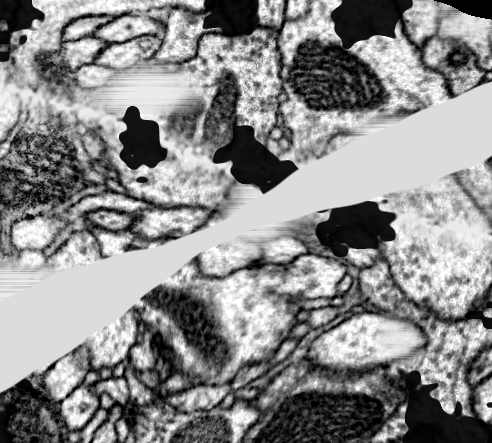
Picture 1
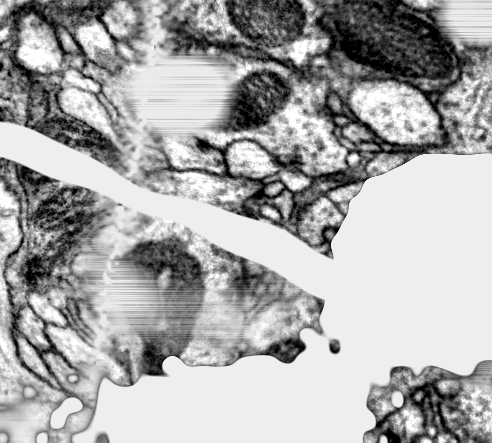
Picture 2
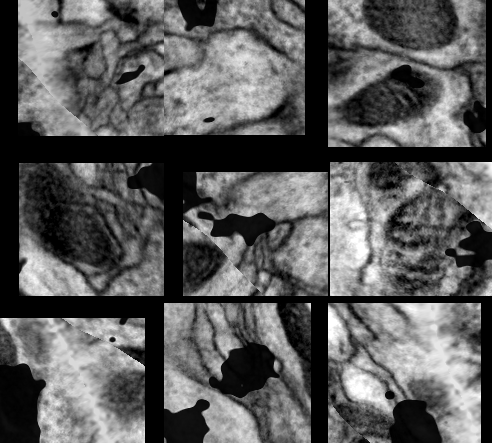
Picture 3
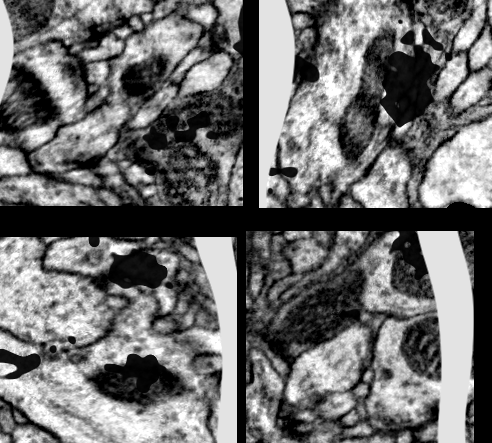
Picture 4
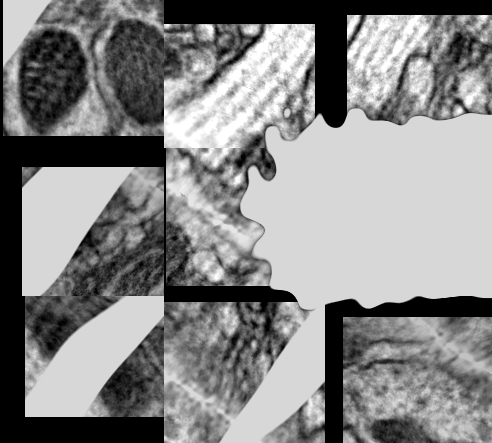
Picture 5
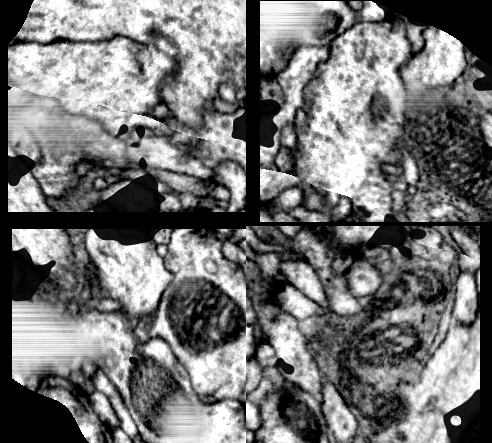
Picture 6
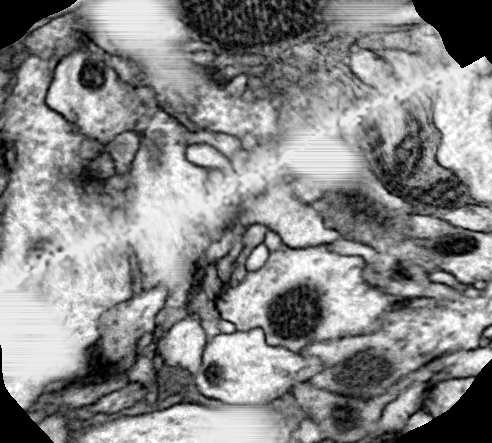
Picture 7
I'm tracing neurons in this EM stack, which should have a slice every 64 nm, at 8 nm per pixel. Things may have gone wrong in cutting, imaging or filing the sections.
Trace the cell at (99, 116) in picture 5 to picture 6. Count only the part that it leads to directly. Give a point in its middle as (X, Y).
(222, 327)

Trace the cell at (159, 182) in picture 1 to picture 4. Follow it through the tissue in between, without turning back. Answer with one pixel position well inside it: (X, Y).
(366, 49)

